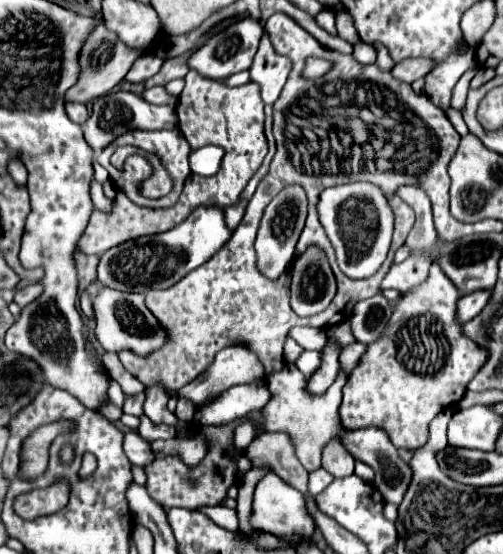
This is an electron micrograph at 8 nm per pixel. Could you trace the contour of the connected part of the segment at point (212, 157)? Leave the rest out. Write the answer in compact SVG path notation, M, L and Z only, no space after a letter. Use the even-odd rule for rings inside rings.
M218 146L198 148L198 152L194 152L194 154L190 152L190 168L194 174L202 174L202 176L218 174L222 156L224 156L224 152Z

